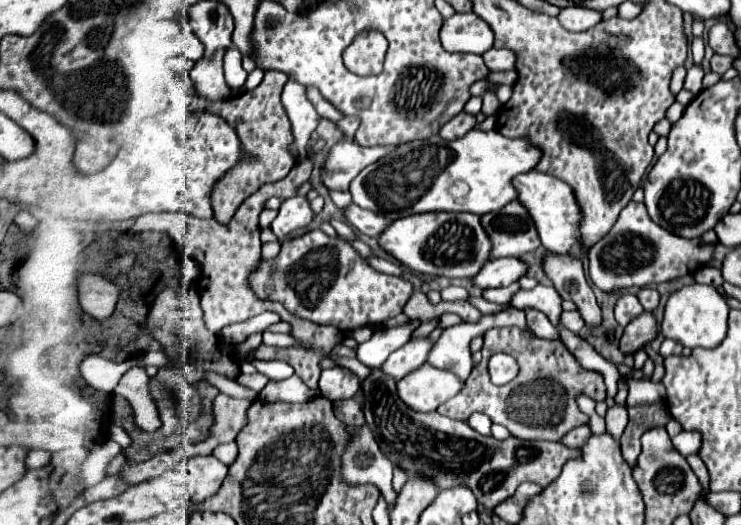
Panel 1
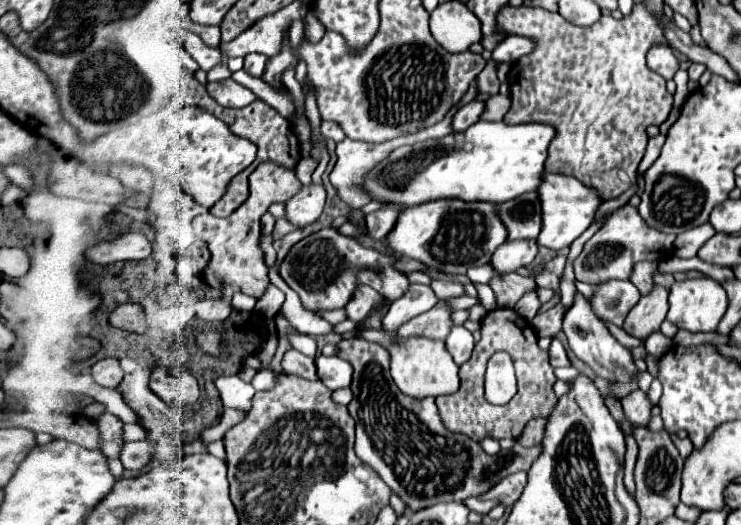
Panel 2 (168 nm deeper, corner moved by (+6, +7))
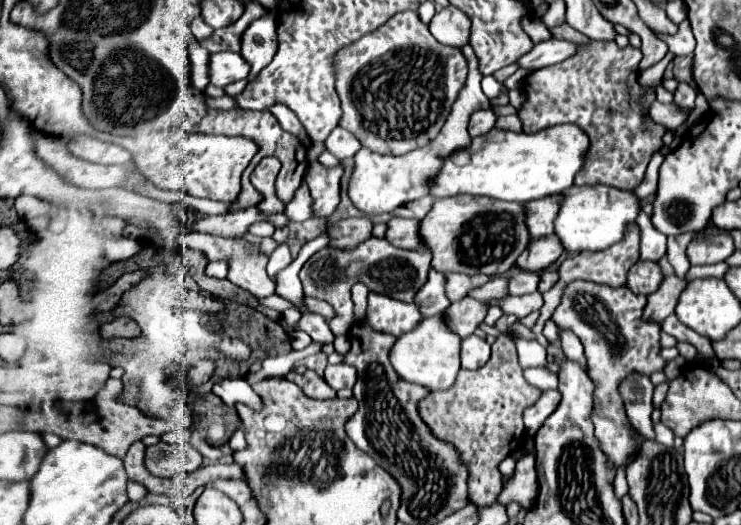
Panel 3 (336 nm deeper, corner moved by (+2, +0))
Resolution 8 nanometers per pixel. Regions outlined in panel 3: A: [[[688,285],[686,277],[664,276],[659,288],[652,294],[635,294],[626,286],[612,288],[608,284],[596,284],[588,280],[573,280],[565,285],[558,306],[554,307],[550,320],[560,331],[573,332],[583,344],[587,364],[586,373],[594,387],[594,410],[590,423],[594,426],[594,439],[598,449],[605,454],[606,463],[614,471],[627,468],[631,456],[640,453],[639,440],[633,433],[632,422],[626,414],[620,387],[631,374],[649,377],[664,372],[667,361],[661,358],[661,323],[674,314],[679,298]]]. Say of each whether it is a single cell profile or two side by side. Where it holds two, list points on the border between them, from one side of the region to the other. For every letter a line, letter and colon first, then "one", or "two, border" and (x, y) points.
A: two, border (648, 295), (643, 308), (643, 316), (660, 323)

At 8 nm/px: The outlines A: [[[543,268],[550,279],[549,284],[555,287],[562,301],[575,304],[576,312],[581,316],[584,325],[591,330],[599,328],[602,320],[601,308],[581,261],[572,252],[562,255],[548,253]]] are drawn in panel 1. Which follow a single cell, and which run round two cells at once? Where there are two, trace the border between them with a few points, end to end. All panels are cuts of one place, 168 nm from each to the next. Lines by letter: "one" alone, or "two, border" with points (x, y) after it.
A: one

